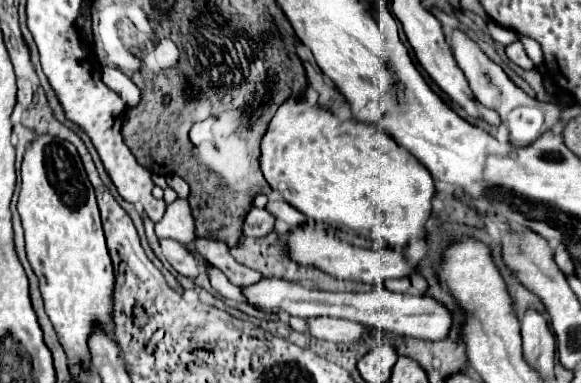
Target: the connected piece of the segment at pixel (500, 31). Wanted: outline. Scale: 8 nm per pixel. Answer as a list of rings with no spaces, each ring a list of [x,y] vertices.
[[[494,22],[494,38],[496,38],[500,44],[504,44],[504,46],[512,44],[514,40],[518,40],[518,38],[516,38],[516,32],[514,32],[512,28],[504,28],[504,26],[498,26],[496,22]]]

